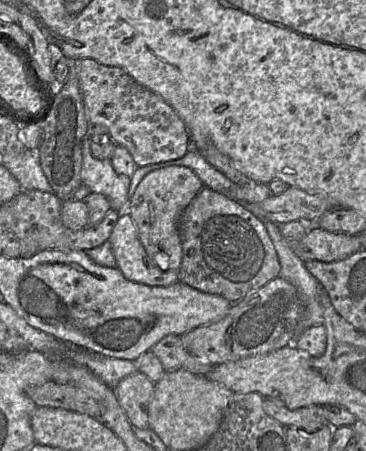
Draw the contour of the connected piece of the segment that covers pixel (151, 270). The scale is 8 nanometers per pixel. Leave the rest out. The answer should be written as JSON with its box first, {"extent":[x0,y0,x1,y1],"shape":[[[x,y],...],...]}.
{"extent":[109,212,179,286],"shape":[[[120,212],[109,241],[117,267],[128,280],[149,286],[169,286],[179,281],[178,271],[163,270],[162,265],[149,258],[139,242],[136,224],[127,212]]]}

